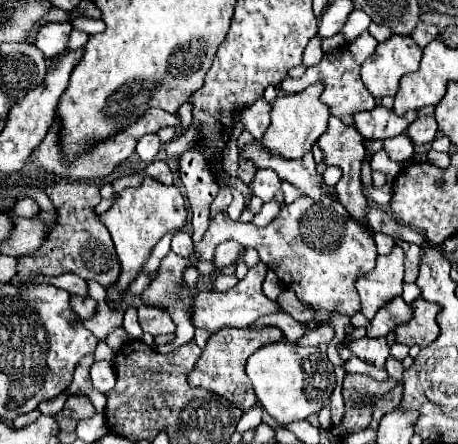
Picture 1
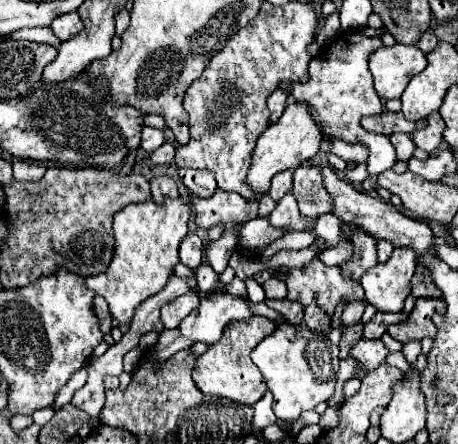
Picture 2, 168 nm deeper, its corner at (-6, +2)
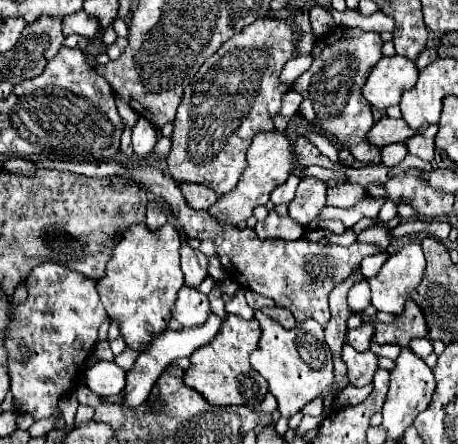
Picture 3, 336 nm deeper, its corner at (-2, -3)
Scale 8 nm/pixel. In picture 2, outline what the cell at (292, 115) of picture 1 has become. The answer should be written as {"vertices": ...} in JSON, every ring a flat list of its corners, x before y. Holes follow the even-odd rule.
{"vertices":[[292,101,290,105,286,105,282,117,276,123,272,123,272,125,268,125,264,129,264,133,256,141,250,173,246,177,248,185,254,191,268,193,268,185,270,185,270,179,274,177,274,173,280,173,280,171,286,171,286,169,296,169,304,161,312,159,318,153,324,133,322,133,322,127,312,119,314,117,310,113,310,105,308,103]]}

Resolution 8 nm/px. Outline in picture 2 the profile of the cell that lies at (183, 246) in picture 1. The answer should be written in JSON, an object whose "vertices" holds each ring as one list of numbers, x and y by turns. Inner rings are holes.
{"vertices":[[188,233,182,243,180,243,180,261,190,267,196,269,202,263,202,239,196,233]]}

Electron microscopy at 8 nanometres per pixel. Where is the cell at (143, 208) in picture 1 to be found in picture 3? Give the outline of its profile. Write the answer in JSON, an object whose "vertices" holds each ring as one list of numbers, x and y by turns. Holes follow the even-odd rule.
{"vertices":[[172,224,154,232,146,226,132,226,116,246,106,276,98,280,100,300,110,320,118,322,120,334,132,350,148,350,150,342,168,328,176,294,184,284,178,258,180,244,180,234]]}

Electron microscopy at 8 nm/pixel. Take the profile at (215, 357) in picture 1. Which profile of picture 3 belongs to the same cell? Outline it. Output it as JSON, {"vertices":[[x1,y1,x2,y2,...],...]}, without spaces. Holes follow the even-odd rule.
{"vertices":[[228,314,214,340,210,340,206,346,200,346,190,356,192,364,184,372,184,384,204,394,212,406,250,406,256,410,268,392,268,382,264,382,264,378,254,372,248,362,252,350,256,350,260,342,260,334,260,324,254,318,244,320]]}

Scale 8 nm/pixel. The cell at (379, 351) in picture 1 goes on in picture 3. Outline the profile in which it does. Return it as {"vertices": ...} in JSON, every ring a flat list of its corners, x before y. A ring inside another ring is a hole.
{"vertices":[[344,344,342,360,348,366,348,380,350,380,350,384,360,388,360,386,366,386,366,384,372,382,372,376,374,376,376,368,378,368,378,356,374,352,370,352,370,350,358,352,352,346]]}

